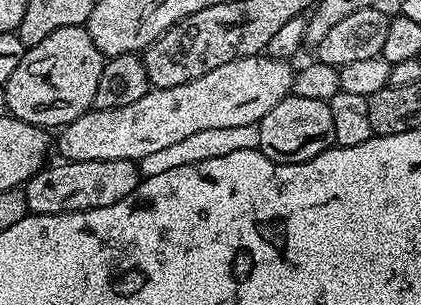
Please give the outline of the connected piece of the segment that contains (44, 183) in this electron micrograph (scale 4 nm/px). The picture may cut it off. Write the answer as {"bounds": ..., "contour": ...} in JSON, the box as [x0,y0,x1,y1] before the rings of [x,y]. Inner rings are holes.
{"bounds":[22,159,142,215],"contour":[[[131,159],[54,163],[45,166],[44,170],[29,179],[22,188],[28,210],[33,215],[65,215],[114,205],[126,198],[140,184],[142,178],[139,166]]]}

